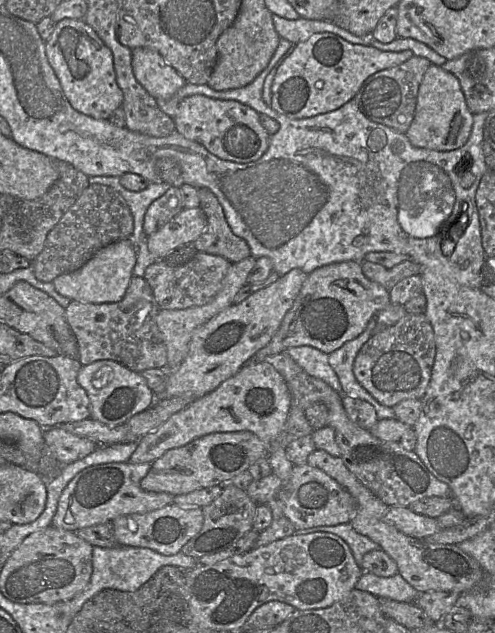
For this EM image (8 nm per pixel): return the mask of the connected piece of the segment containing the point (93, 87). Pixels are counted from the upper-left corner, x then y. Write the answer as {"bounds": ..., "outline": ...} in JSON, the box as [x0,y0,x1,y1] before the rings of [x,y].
{"bounds":[45,18,123,119],"outline":[[[65,18],[57,22],[50,38],[45,42],[45,50],[49,64],[66,98],[75,110],[95,119],[109,119],[111,114],[122,105],[123,92],[116,81],[113,54],[85,20]]]}

